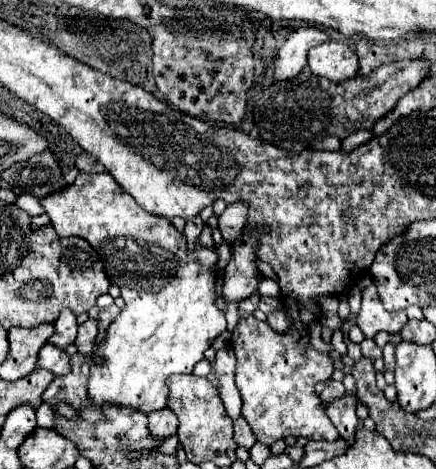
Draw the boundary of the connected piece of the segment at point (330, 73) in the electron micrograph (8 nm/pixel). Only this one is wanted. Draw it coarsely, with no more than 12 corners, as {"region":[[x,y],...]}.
{"region":[[326,41],[308,53],[314,75],[340,83],[358,75],[346,43]]}

